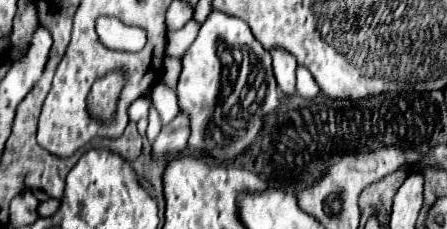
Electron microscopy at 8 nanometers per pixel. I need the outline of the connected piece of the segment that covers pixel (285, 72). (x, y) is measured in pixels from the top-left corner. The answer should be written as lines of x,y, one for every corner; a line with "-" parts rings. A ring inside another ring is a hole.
277,49
277,53
271,53
271,57
273,57
273,71
275,71
279,89
287,97
293,97
297,93
297,89
295,89
297,61
295,61
295,57
291,53
285,53
283,49

